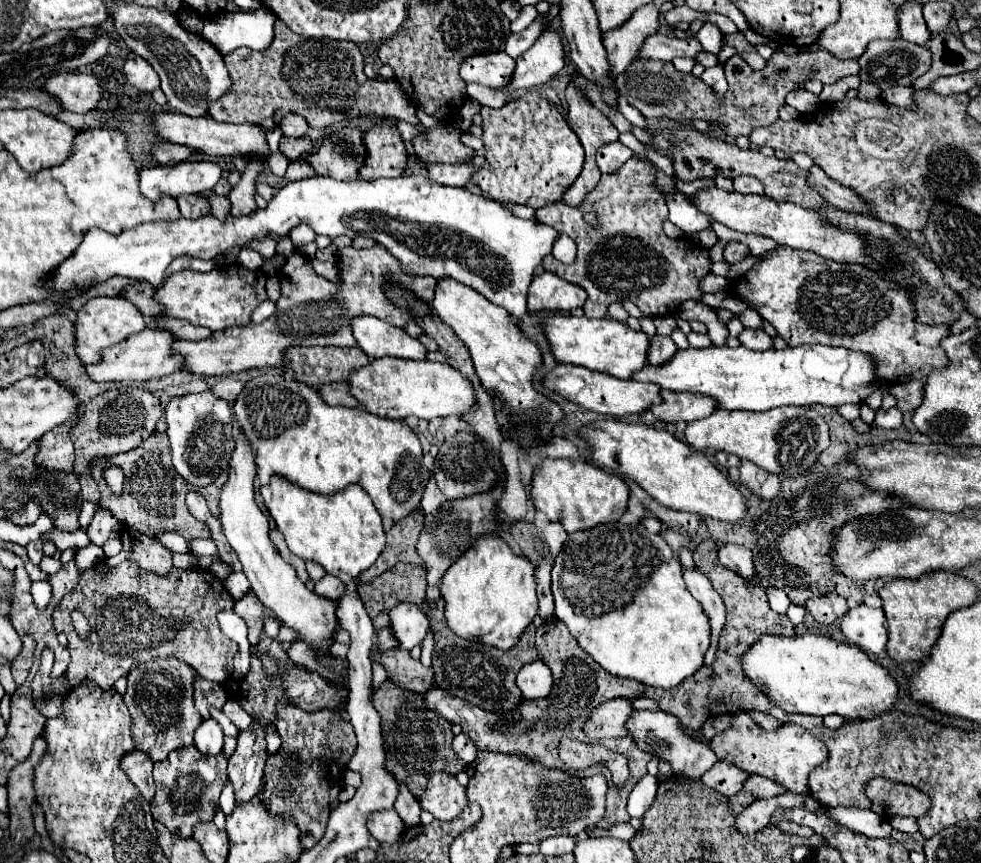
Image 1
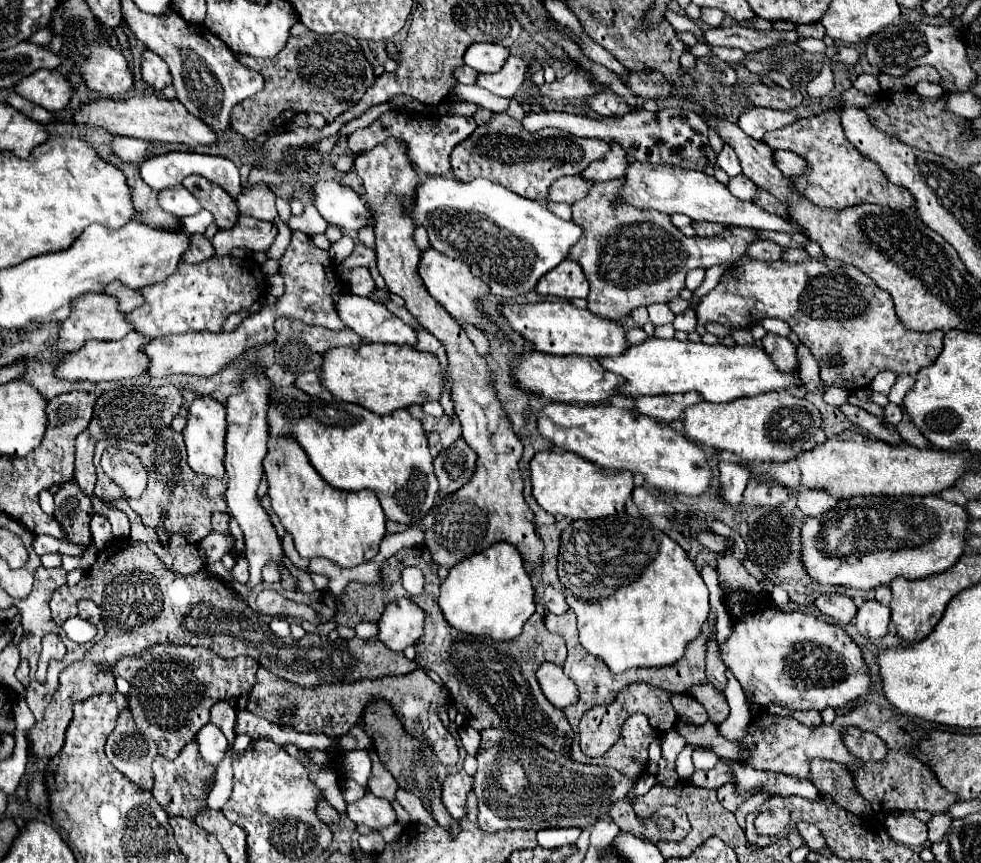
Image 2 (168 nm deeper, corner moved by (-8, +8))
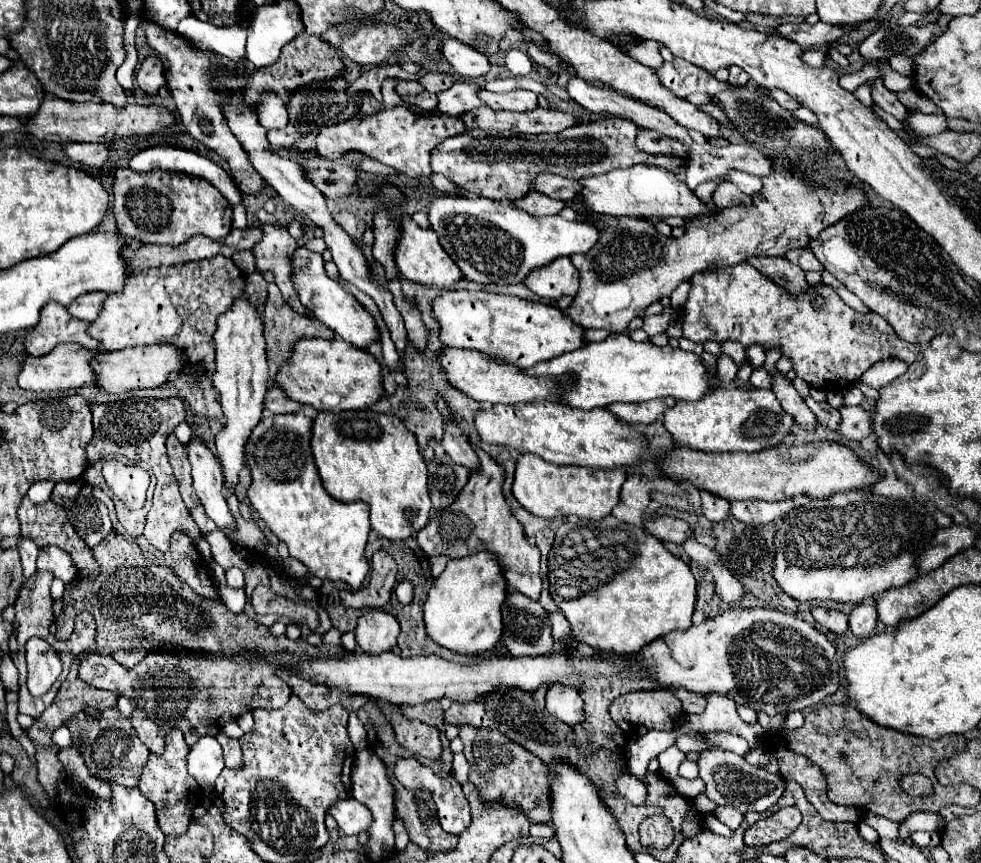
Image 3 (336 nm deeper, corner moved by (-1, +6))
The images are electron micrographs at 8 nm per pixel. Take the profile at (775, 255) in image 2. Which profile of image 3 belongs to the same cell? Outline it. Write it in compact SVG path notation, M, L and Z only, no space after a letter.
M751 257L747 259L763 275L771 277L775 283L791 293L801 293L807 289L805 273L799 265L787 261L787 257Z

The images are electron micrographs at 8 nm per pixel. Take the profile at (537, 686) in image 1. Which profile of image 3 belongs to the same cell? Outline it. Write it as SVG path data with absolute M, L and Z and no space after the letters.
M555 683L555 687L549 687L547 691L545 705L551 715L555 715L559 721L567 725L583 721L583 699L577 687Z

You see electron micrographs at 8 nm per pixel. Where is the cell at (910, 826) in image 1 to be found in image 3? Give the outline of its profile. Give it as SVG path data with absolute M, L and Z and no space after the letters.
M921 811L921 813L909 815L899 825L899 835L901 835L901 839L907 839L909 831L935 831L935 833L941 833L943 825L945 825L945 819L939 813Z

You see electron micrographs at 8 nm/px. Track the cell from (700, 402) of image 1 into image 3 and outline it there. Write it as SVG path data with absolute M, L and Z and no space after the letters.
M653 399L647 403L613 403L609 405L609 411L625 423L649 425L657 421L665 413L665 409L673 407L675 403L675 399Z

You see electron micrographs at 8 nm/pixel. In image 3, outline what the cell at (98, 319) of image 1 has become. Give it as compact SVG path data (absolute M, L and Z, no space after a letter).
M47 303L41 311L41 321L25 337L25 349L31 355L47 355L51 347L59 343L79 343L85 349L97 349L99 343L87 335L89 323L69 315L67 307L61 303Z

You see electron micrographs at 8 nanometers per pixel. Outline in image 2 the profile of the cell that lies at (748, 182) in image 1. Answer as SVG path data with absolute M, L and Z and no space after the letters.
M738 175L738 177L732 177L732 179L730 179L730 183L728 183L728 191L730 191L734 197L738 197L738 199L748 201L748 199L754 197L754 193L756 193L756 185L754 185L748 177Z

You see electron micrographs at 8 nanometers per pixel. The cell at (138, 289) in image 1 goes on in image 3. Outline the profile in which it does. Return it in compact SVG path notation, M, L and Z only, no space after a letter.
M101 291L85 293L69 305L69 313L77 319L83 319L83 321L91 323L99 317L99 311L103 309L105 299L107 299L107 293L101 293Z

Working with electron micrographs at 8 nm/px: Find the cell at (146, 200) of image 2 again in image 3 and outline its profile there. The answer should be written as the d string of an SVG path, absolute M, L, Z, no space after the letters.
M119 167L115 171L113 193L113 215L119 231L139 243L179 247L195 235L202 234L219 240L231 231L233 207L227 199L223 199L223 195L205 179L187 173L171 173L161 169L137 173L129 167Z

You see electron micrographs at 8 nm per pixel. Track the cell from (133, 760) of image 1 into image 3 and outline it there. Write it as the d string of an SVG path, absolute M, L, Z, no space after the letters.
M117 707L105 709L101 713L101 719L97 719L97 721L87 719L83 713L77 713L69 719L67 727L73 733L73 743L77 743L79 737L87 739L87 749L83 753L83 759L93 777L103 779L103 781L115 781L123 787L137 787L141 771L149 757L149 749L141 743L141 739L135 735L135 729L129 723L129 719Z

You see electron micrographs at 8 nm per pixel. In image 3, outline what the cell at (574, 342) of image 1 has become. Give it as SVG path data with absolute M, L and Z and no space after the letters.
M441 291L441 295L433 301L433 311L441 323L441 341L447 347L483 351L495 359L515 363L521 369L589 343L585 339L585 329L573 323L559 307L511 295L487 291Z

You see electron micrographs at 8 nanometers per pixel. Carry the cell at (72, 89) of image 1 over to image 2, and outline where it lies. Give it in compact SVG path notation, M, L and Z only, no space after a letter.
M38 69L12 87L14 93L48 111L60 111L70 103L70 83L58 71Z

